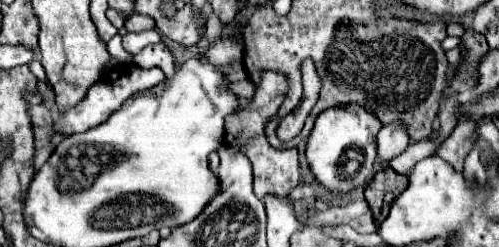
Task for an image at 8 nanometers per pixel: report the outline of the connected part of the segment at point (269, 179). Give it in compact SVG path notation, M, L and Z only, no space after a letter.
M265 71L261 75L261 81L255 85L255 95L253 99L241 107L239 111L231 113L225 117L225 145L233 147L239 145L243 149L243 153L247 155L247 159L251 161L251 169L253 169L253 193L263 199L265 195L273 195L273 197L285 197L293 187L297 187L299 183L299 153L297 149L273 149L271 145L267 145L267 139L263 137L263 125L267 123L267 119L271 119L279 105L283 103L283 97L289 89L289 81L287 77L283 77L283 73L275 73L275 71Z

